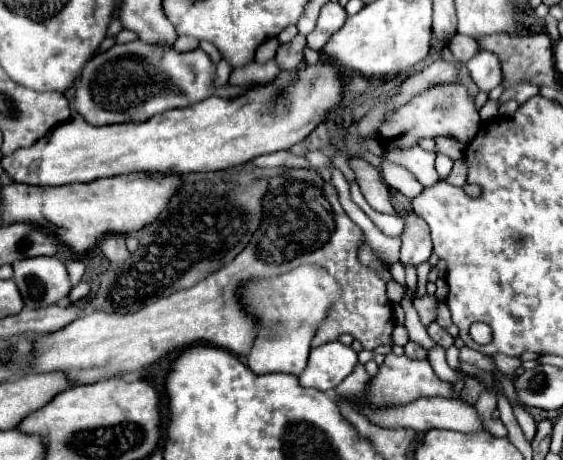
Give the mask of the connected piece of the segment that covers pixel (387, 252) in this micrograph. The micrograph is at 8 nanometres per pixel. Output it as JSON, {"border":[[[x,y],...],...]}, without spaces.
{"border":[[[334,167],[334,171],[332,171],[332,183],[334,183],[334,187],[338,189],[340,203],[342,203],[344,211],[346,211],[348,217],[364,231],[364,237],[366,237],[366,241],[370,243],[370,247],[374,249],[374,253],[376,253],[386,265],[396,263],[396,261],[400,259],[400,245],[402,245],[400,237],[396,237],[396,239],[394,239],[394,237],[386,237],[386,235],[364,215],[364,211],[362,211],[358,205],[352,203],[350,191],[348,191],[348,181],[346,181],[346,177],[344,177],[336,167]]]}

